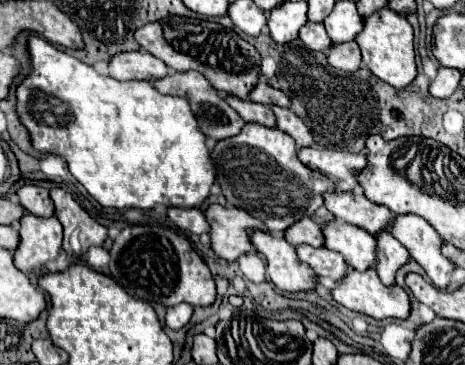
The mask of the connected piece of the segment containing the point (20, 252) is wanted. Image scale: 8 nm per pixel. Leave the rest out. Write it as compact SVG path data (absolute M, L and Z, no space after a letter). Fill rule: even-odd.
M24 214L20 218L20 244L14 250L14 266L22 272L40 270L62 248L62 224L56 216L38 218Z

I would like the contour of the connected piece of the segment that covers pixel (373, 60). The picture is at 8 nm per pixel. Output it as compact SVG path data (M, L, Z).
M388 6L380 8L380 12L374 12L372 16L368 16L364 20L364 30L356 36L356 42L362 50L364 64L382 82L386 82L394 88L406 88L416 78L414 44L412 44L414 42L414 30L404 16L392 12Z

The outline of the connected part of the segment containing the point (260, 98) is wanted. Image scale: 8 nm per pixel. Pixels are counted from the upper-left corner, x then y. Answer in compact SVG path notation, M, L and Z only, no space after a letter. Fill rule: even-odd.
M260 80L258 86L252 90L250 100L252 100L252 102L258 102L258 104L268 104L268 106L290 108L290 98L288 98L282 90L276 90L276 88L272 88L270 84L266 84L264 80Z

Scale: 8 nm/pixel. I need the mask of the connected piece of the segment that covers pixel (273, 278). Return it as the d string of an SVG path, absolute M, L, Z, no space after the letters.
M252 230L250 240L256 250L266 258L268 278L278 290L290 294L316 290L316 272L308 264L300 262L294 246L290 246L282 236L276 238L260 230Z

